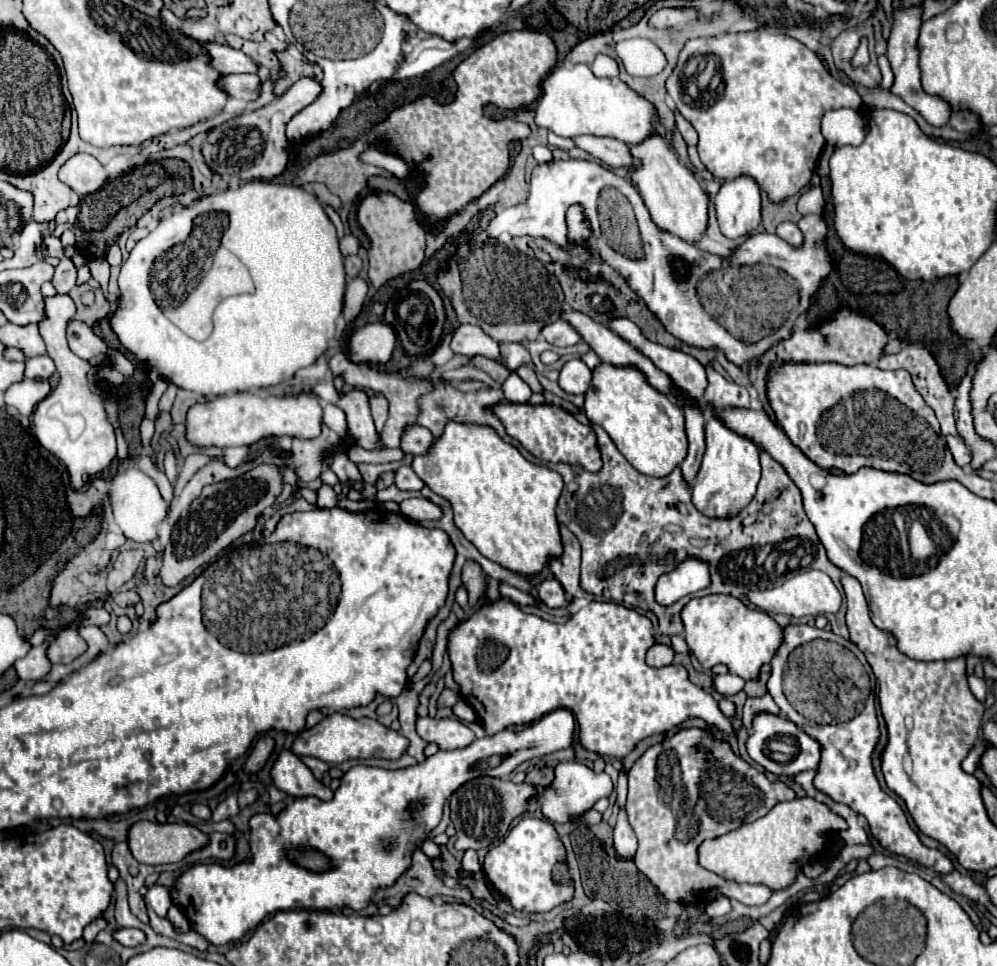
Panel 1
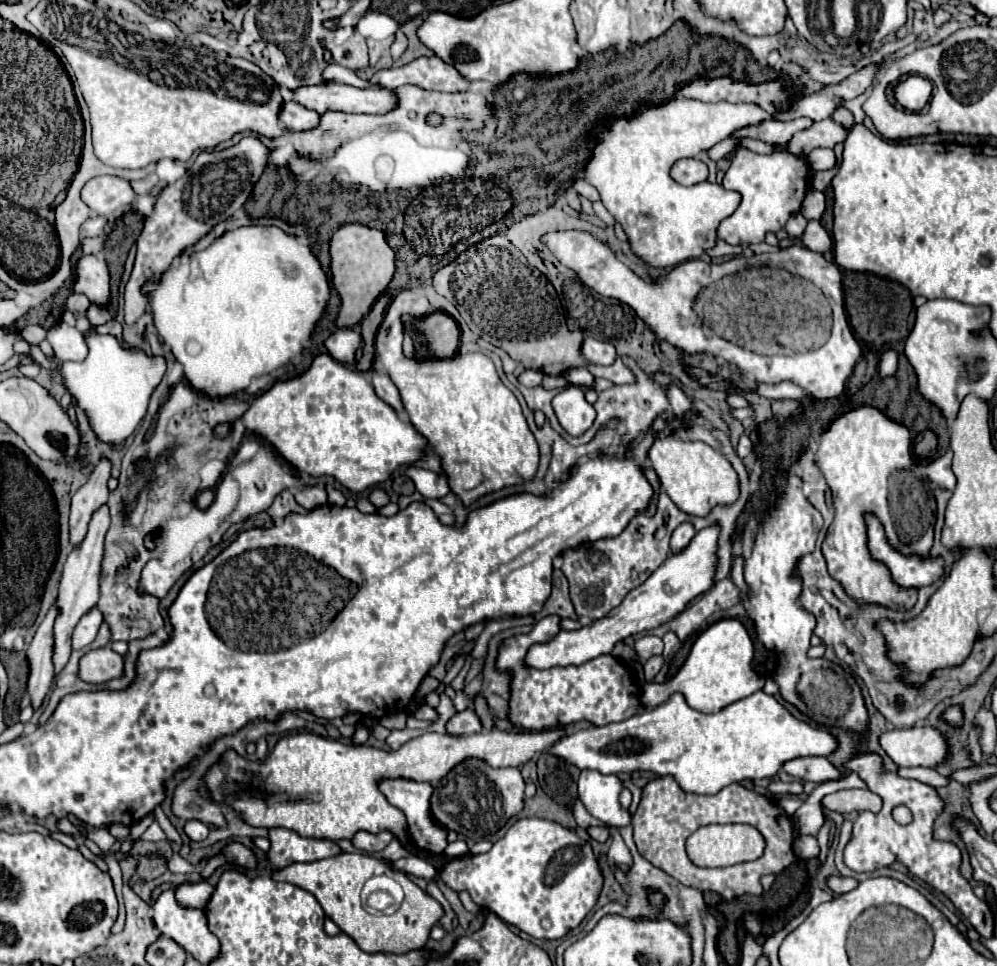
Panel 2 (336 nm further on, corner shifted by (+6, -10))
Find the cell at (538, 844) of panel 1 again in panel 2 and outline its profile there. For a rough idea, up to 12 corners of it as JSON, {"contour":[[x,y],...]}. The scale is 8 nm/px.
{"contour":[[537,817],[441,881],[535,939],[603,889],[591,845]]}

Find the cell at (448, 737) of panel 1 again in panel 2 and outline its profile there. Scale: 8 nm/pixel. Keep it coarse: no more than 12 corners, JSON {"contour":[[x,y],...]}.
{"contour":[[471,709],[457,713],[447,731],[463,737],[481,731],[481,721]]}

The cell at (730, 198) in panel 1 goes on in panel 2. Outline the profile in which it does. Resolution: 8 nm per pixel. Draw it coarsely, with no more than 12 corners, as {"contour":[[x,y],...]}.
{"contour":[[739,149],[723,187],[739,209],[719,239],[747,247],[783,229],[809,189],[809,161]]}

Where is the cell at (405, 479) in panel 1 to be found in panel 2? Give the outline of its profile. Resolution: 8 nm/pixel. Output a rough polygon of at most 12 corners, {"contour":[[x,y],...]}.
{"contour":[[407,467],[417,491],[429,499],[445,497],[451,487],[445,475]]}

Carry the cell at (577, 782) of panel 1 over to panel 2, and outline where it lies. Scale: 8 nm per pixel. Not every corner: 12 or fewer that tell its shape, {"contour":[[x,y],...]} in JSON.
{"contour":[[581,771],[579,799],[607,827],[631,817],[619,805],[617,775]]}

